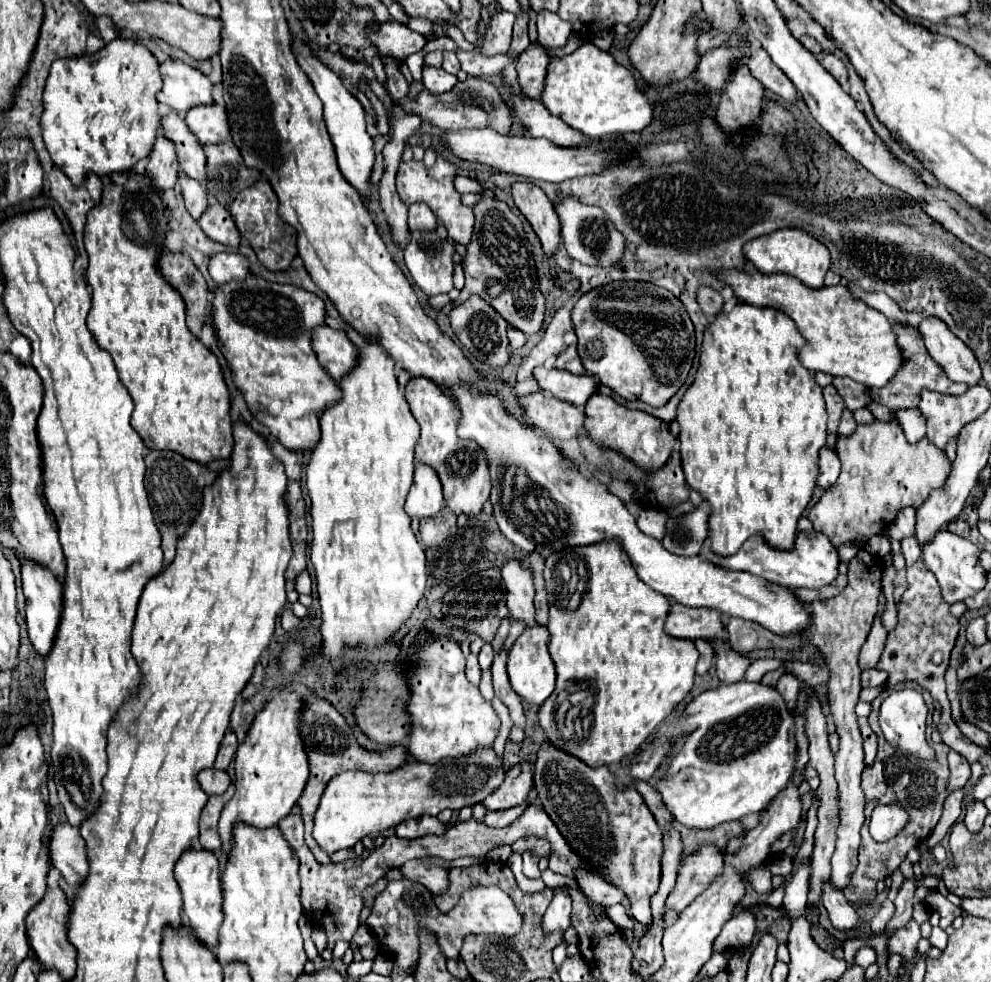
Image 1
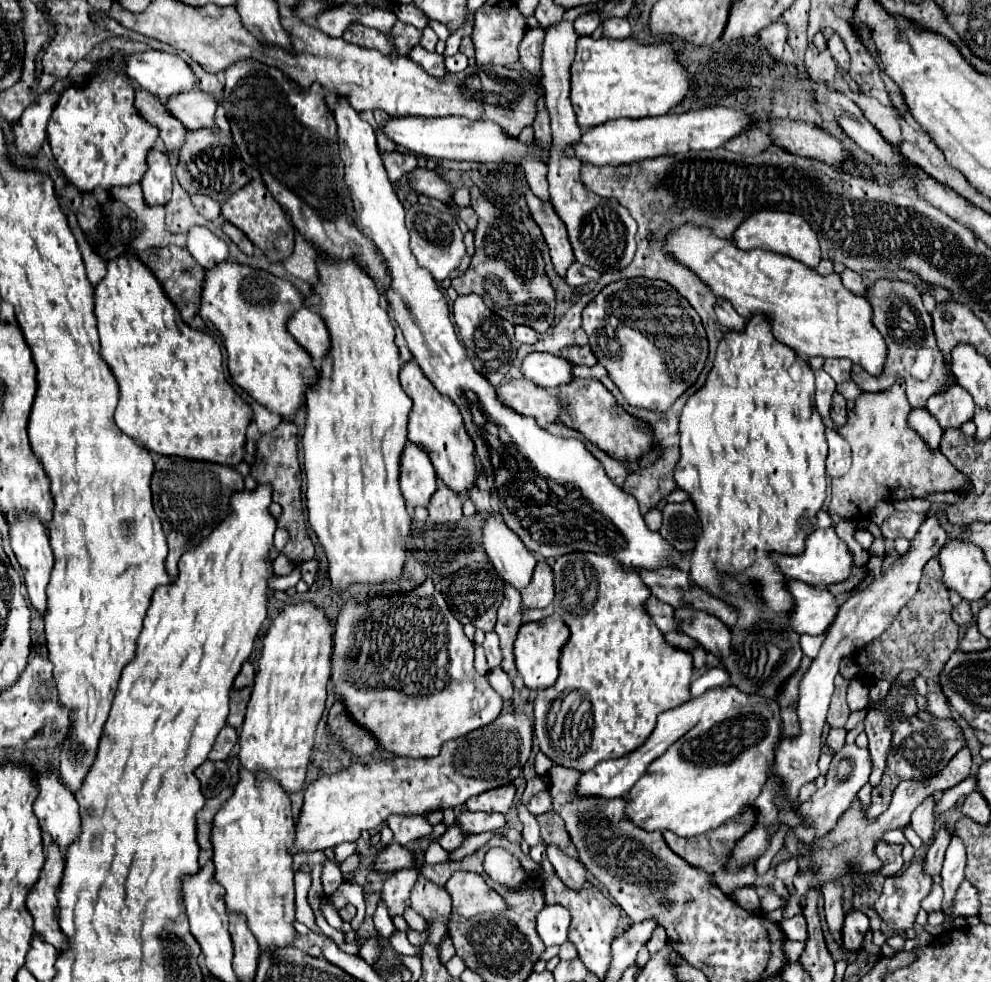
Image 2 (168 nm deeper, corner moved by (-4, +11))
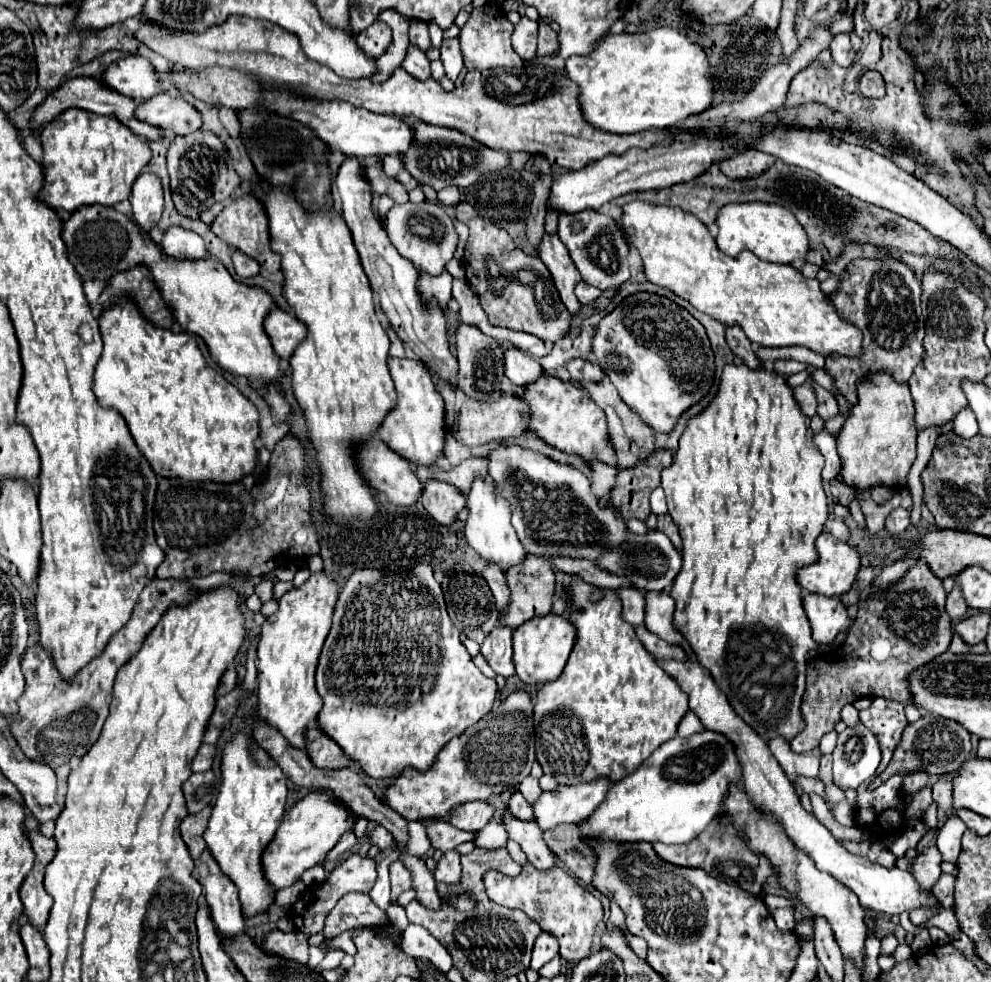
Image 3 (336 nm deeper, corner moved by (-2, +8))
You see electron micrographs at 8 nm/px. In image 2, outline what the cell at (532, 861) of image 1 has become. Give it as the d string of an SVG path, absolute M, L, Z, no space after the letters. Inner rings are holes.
M520 801L518 803L518 819L522 821L524 829L522 829L522 835L526 839L526 843L532 847L532 845L538 845L540 843L540 831L538 831L538 821L536 817L526 809L526 805Z

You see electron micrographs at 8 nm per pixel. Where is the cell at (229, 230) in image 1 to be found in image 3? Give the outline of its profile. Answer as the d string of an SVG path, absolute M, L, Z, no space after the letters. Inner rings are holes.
M232 250L232 262L234 262L234 268L236 268L236 274L238 276L242 276L242 278L250 278L250 276L254 276L254 274L258 274L260 272L260 266L258 266L258 262L254 260L254 258L250 258L250 256L246 256L246 254L242 254L240 250Z

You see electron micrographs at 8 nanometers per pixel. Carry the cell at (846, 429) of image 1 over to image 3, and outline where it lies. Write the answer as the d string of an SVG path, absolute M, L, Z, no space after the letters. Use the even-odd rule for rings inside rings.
M816 384L816 396L818 396L818 414L822 420L830 420L838 414L838 402L836 396L828 390L824 390L822 386Z

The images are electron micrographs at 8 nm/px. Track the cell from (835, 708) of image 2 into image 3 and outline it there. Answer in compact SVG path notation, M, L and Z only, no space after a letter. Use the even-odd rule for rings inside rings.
M920 562L910 568L904 580L900 580L890 592L886 592L886 600L870 600L862 598L862 632L854 640L854 626L848 634L848 642L836 648L836 662L826 664L826 674L822 676L822 656L816 656L810 662L808 678L806 678L806 692L802 698L802 720L804 730L794 736L790 742L792 750L802 754L810 752L820 744L820 738L826 732L832 732L836 722L840 720L840 710L856 702L858 698L892 698L902 704L914 704L910 692L910 674L918 670L922 664L932 662L936 656L944 654L952 640L952 622L944 610L946 592L942 588L942 580L930 572L930 566ZM850 638L856 646L852 646ZM882 638L890 644L888 654L882 660L872 656L874 642ZM830 678L830 680L828 680ZM830 690L830 694L828 694Z

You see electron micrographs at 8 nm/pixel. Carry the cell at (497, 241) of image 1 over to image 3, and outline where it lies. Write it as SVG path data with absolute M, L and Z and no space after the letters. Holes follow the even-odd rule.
M468 202L456 206L456 218L470 228L466 244L464 268L470 286L480 298L480 306L488 314L492 326L522 330L538 336L544 342L560 340L570 326L570 312L562 304L552 276L542 260L534 260L530 254L520 250L504 228L482 220Z

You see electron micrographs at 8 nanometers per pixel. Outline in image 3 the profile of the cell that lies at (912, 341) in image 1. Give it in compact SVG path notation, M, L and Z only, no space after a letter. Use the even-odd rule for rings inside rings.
M854 260L848 264L840 288L832 294L832 300L846 320L856 324L864 332L864 354L858 360L846 356L828 356L826 372L834 376L840 394L844 394L852 404L856 402L856 386L864 378L878 374L882 370L892 372L896 382L908 382L916 364L924 356L924 328L920 308L922 288L914 272L896 260Z

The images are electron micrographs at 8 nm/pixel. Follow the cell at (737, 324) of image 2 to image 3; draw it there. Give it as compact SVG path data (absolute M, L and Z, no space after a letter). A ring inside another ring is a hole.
M738 324L726 326L726 342L728 342L730 350L732 350L740 360L744 360L744 364L748 364L750 368L756 368L756 366L760 364L758 358L756 358L754 352L752 352L750 340L746 338L746 334L742 332L742 328L740 328Z

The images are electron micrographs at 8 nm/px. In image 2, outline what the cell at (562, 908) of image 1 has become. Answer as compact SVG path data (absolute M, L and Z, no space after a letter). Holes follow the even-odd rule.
M550 905L538 913L538 935L546 947L562 945L568 939L570 927L570 913L566 907Z

